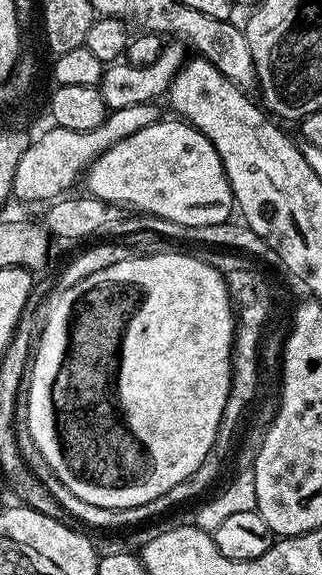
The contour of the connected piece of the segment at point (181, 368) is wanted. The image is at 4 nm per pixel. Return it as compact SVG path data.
M152 253L149 257L128 257L118 259L114 263L114 267L106 267L102 271L94 271L94 275L90 275L87 279L82 279L82 283L74 283L74 287L69 289L60 289L58 295L60 298L56 302L53 300L47 306L46 316L42 322L42 328L38 334L38 340L34 345L34 356L30 366L30 376L26 381L26 405L28 401L28 437L32 440L34 448L40 452L42 460L48 464L48 473L56 477L64 484L64 488L69 489L74 495L78 495L78 499L86 499L86 503L94 503L94 507L110 507L111 509L125 509L126 507L138 507L142 503L150 503L154 499L158 499L158 495L166 495L166 491L170 491L174 487L178 487L178 483L187 481L188 478L198 471L198 467L202 467L213 456L216 448L216 436L220 430L220 424L224 418L226 411L226 403L230 395L230 387L232 386L232 349L236 340L236 314L230 295L228 294L228 282L225 274L211 266L205 261L203 256L191 257L188 253Z

